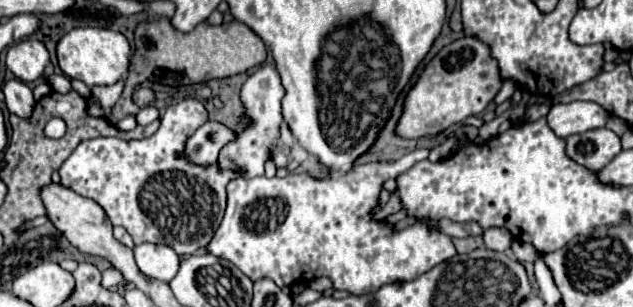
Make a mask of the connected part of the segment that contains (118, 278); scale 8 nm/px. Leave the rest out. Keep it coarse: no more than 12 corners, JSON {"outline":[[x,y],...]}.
{"outline":[[115,267],[103,271],[105,289],[125,287],[121,271]]}

